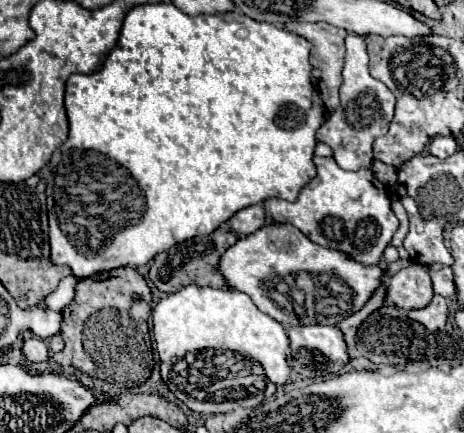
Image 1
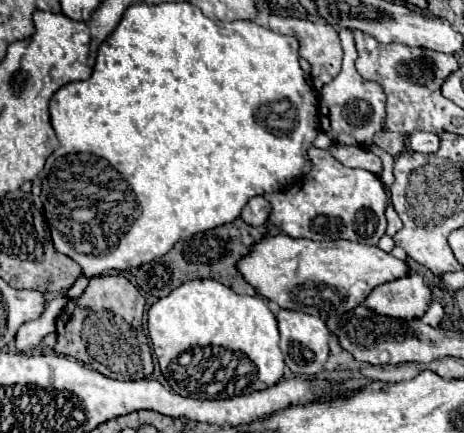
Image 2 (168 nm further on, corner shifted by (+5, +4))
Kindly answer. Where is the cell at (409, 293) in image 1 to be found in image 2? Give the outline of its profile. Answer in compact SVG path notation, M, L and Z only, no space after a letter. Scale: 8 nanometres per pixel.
M419 274L381 284L365 300L365 306L375 314L399 320L421 318L429 304L431 292Z

